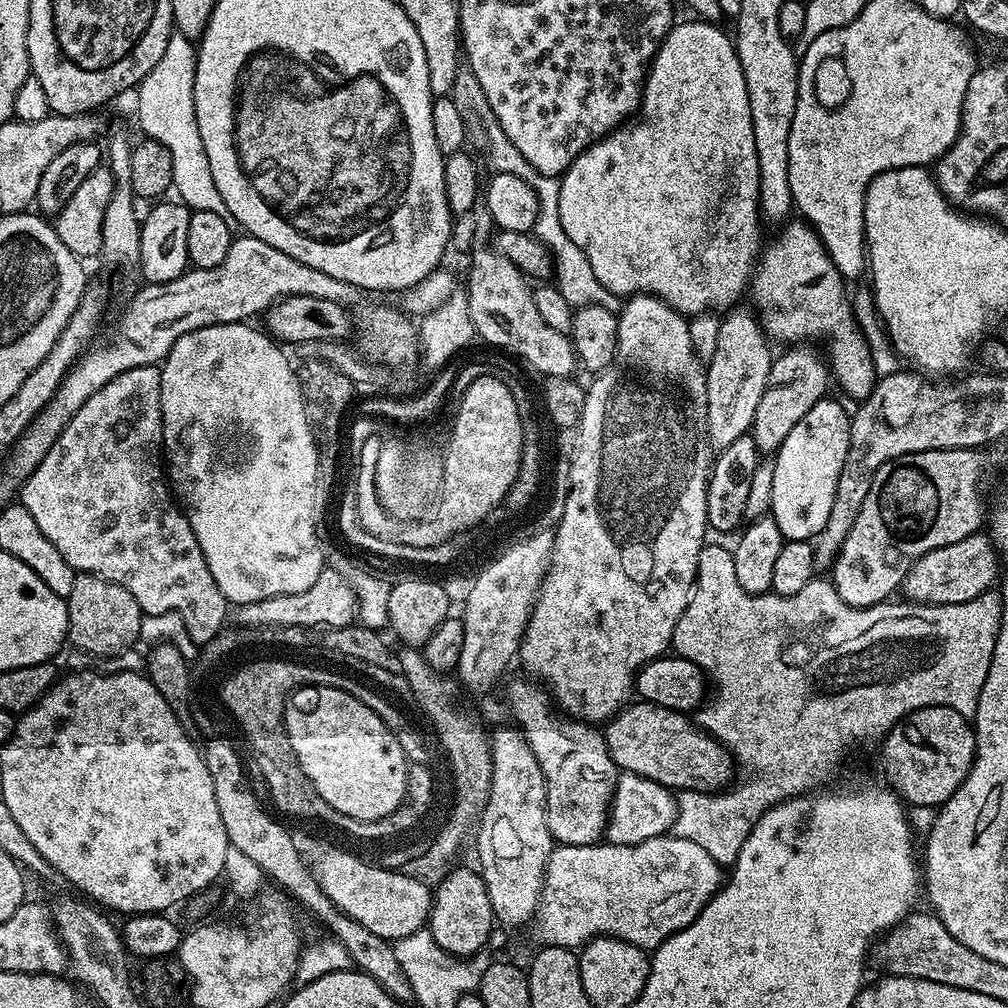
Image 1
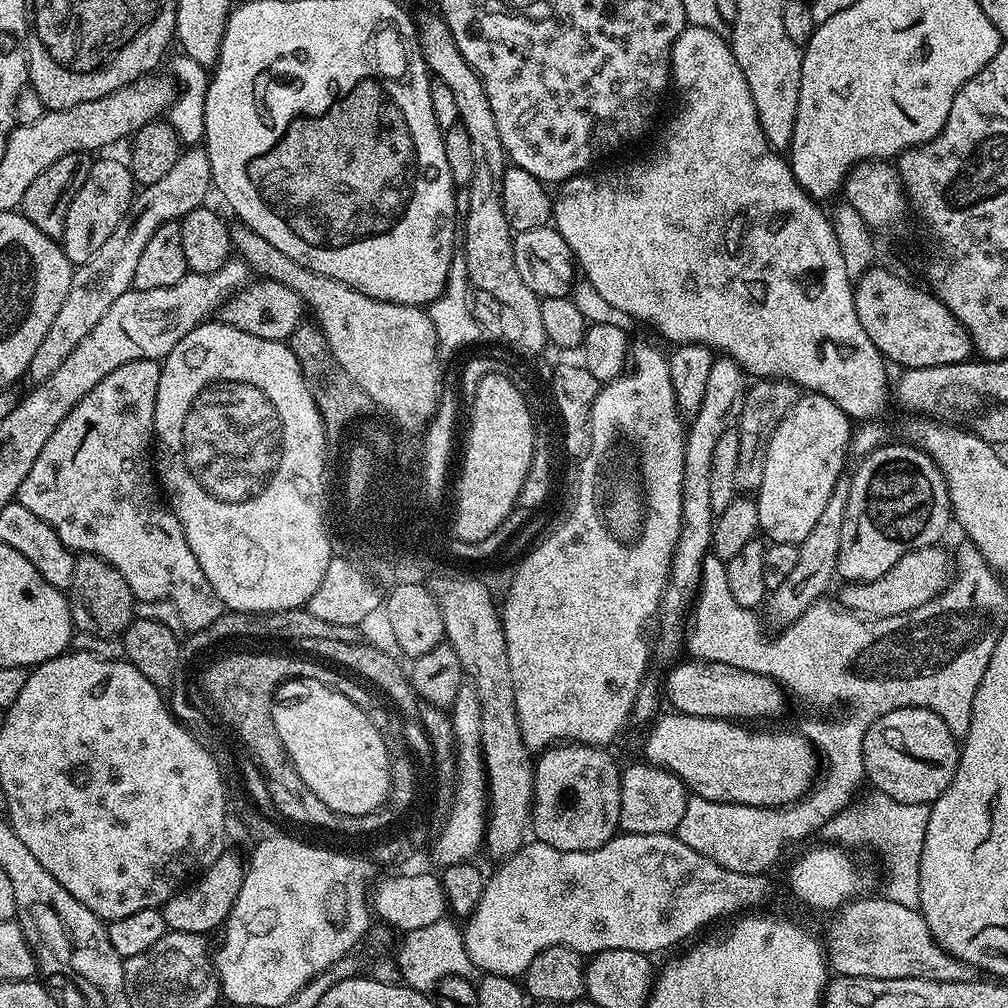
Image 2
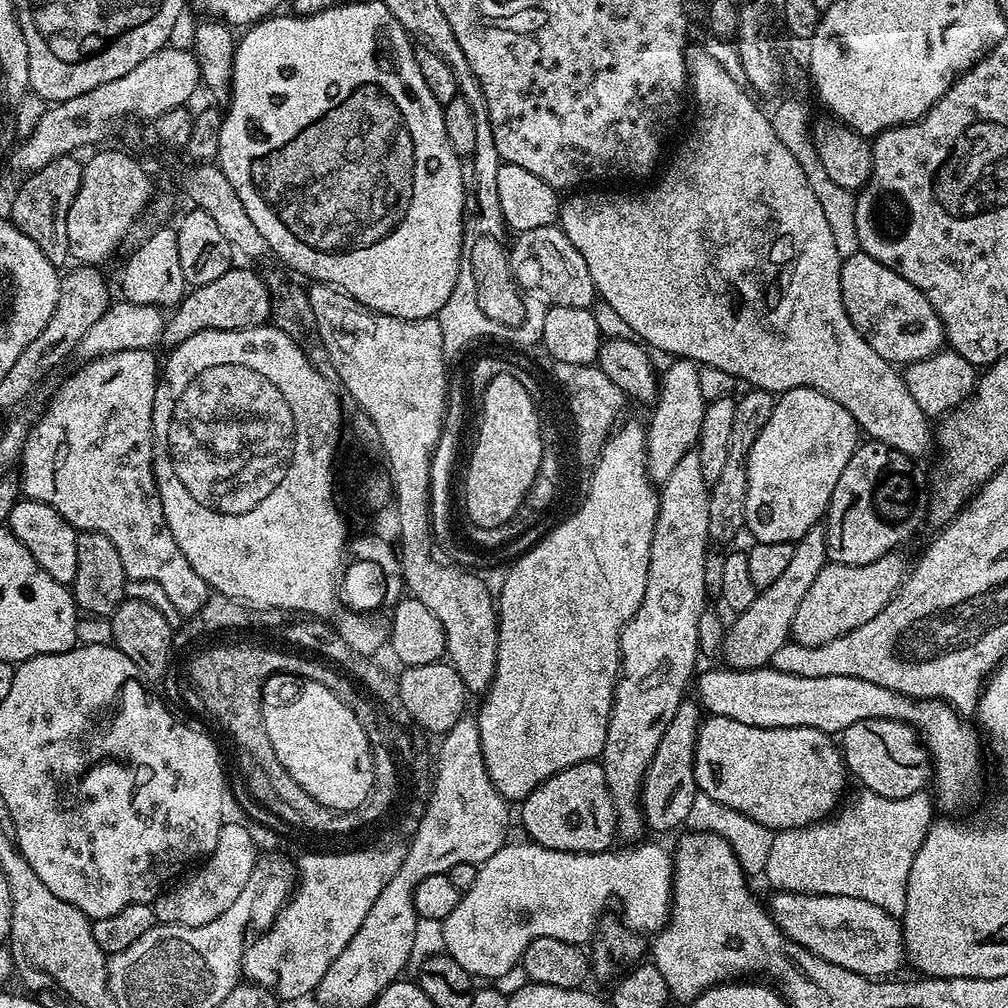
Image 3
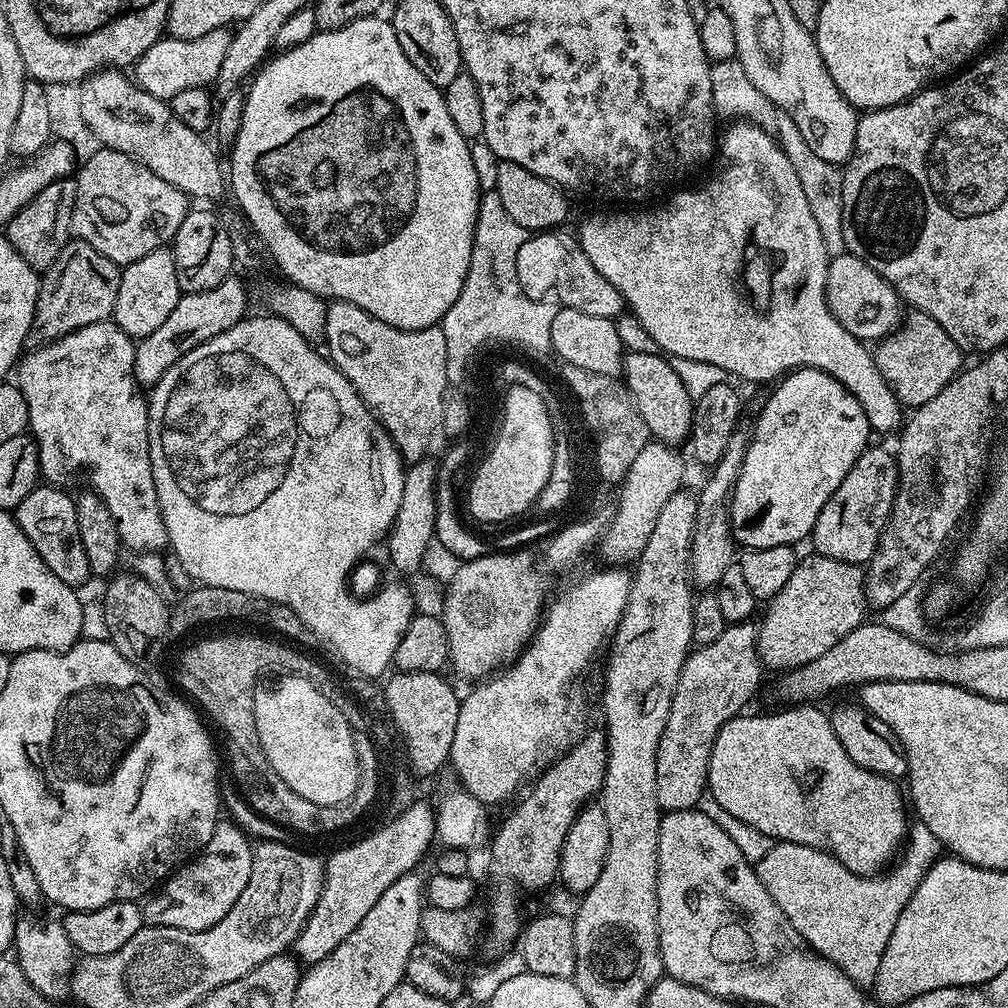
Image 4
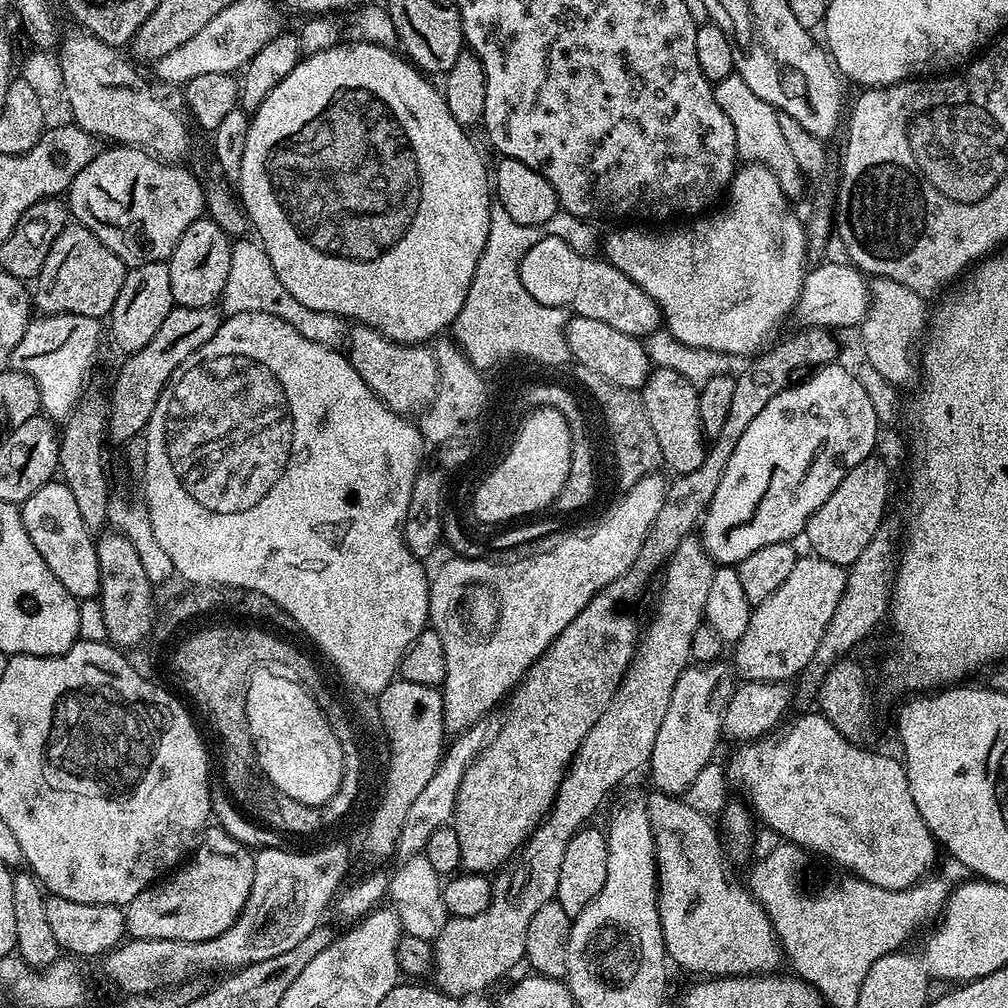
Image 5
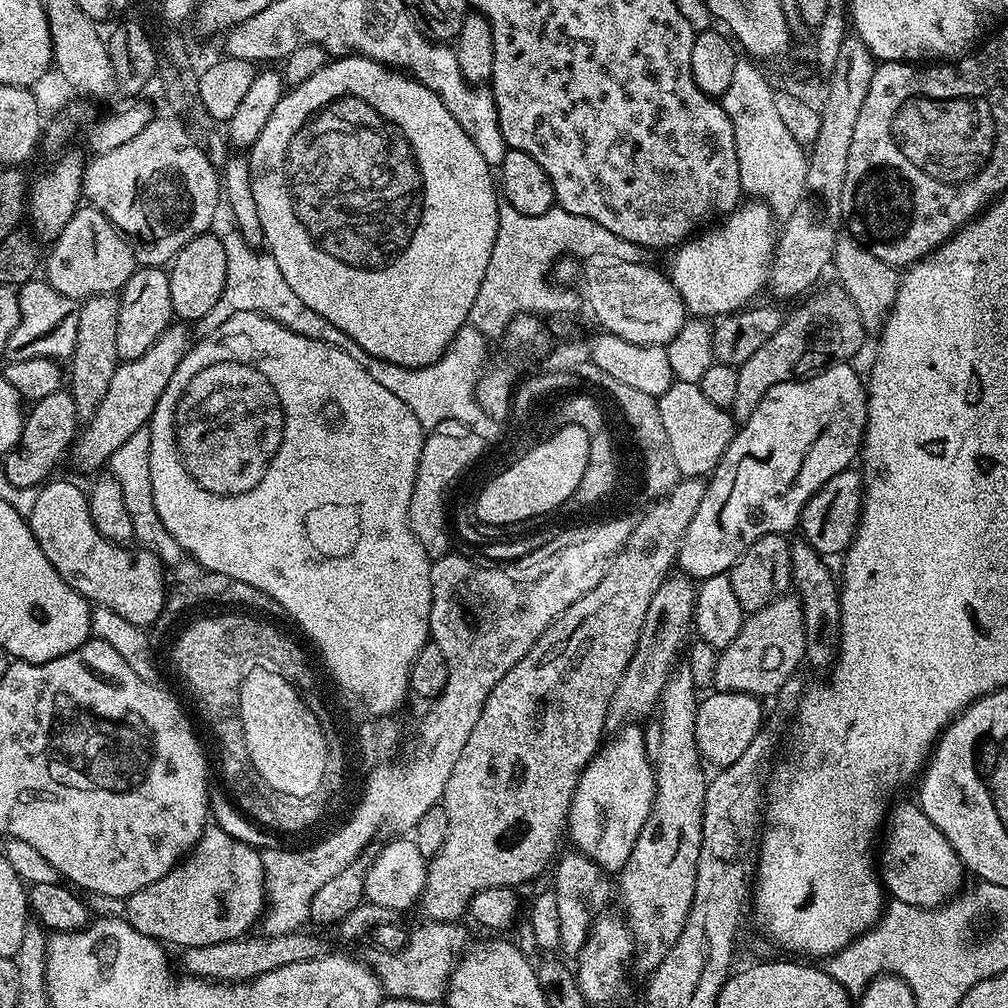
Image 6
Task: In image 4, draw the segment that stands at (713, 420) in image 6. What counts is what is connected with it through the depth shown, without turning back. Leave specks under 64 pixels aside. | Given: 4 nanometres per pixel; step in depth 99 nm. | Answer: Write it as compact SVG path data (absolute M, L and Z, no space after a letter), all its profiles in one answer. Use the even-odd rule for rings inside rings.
M628 352L624 358L623 375L626 377L628 393L636 403L638 414L642 414L642 422L646 422L649 433L657 441L669 446L683 445L688 433L692 431L694 399L686 392L682 380L674 372L670 359L660 352Z

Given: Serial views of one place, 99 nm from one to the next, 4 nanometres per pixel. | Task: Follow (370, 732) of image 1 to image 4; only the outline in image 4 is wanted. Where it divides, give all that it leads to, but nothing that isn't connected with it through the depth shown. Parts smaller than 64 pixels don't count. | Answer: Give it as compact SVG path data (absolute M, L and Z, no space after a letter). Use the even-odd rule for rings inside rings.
M276 674L271 678L261 679L254 690L254 718L256 719L258 738L264 751L267 767L273 768L278 774L278 778L282 778L282 782L286 782L286 786L290 786L290 790L294 790L294 794L302 794L302 798L306 798L306 802L314 802L318 806L334 806L335 804L346 802L358 790L358 782L360 781L360 750L356 748L356 737L353 729L348 724L346 717L340 713L338 706L329 700L322 690L316 689L306 678Z

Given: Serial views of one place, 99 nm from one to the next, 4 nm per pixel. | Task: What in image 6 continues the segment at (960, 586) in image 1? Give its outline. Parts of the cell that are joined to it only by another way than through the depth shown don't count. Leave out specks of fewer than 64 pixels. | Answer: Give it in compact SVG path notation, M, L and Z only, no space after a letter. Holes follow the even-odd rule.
M795 595L780 596L762 610L745 615L742 630L730 646L719 649L713 682L722 692L745 692L757 698L775 697L786 678L797 675L804 657L806 634L803 628L803 606Z

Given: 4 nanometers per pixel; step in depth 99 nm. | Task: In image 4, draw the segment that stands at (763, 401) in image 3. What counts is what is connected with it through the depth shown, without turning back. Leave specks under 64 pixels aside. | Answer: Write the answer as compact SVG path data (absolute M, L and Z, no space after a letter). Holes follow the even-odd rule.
M747 422L737 424L734 434L730 434L730 443L726 446L726 454L722 454L722 458L717 464L711 465L708 481L701 486L700 492L696 496L696 521L694 522L694 538L692 539L692 549L690 550L690 579L697 589L712 590L722 578L722 574L726 574L726 570L730 570L730 566L737 563L738 545L732 539L732 491L738 482L738 474L742 470L742 462L746 458L746 450L748 443L752 441L753 425Z

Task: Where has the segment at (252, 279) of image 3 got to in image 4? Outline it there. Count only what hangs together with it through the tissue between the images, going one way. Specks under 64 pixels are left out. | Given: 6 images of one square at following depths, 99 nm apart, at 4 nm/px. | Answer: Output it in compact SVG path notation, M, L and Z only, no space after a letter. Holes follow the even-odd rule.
M235 275L227 276L214 290L202 290L201 292L185 292L181 295L178 306L154 334L143 337L136 344L136 357L134 358L134 374L137 385L154 386L190 350L202 346L210 338L230 330L239 320L245 319L248 308L248 292L244 284L236 280Z

